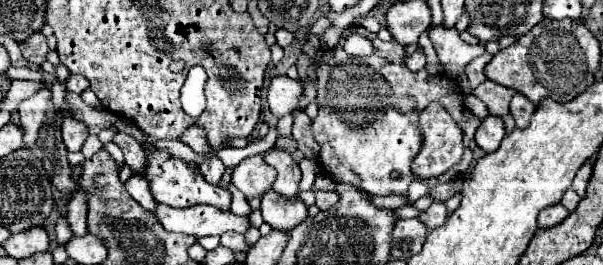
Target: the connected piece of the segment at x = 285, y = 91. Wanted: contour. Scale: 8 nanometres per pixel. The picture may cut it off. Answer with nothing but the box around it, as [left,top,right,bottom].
[268,75,302,117]

